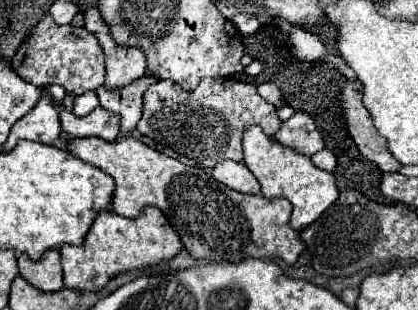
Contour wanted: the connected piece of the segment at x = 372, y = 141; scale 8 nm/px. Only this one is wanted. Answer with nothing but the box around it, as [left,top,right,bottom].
[341,80,401,172]

